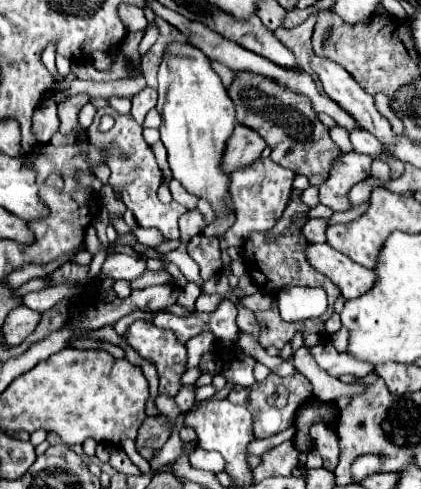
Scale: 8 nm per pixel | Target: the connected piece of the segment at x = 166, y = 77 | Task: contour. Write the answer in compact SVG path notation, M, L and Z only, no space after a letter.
M168 43L158 67L158 105L162 125L160 139L168 149L168 163L172 177L178 179L184 189L198 199L212 205L218 219L234 213L234 201L230 193L230 177L222 167L226 141L230 139L236 117L234 103L218 73L212 69L212 61L190 43Z

